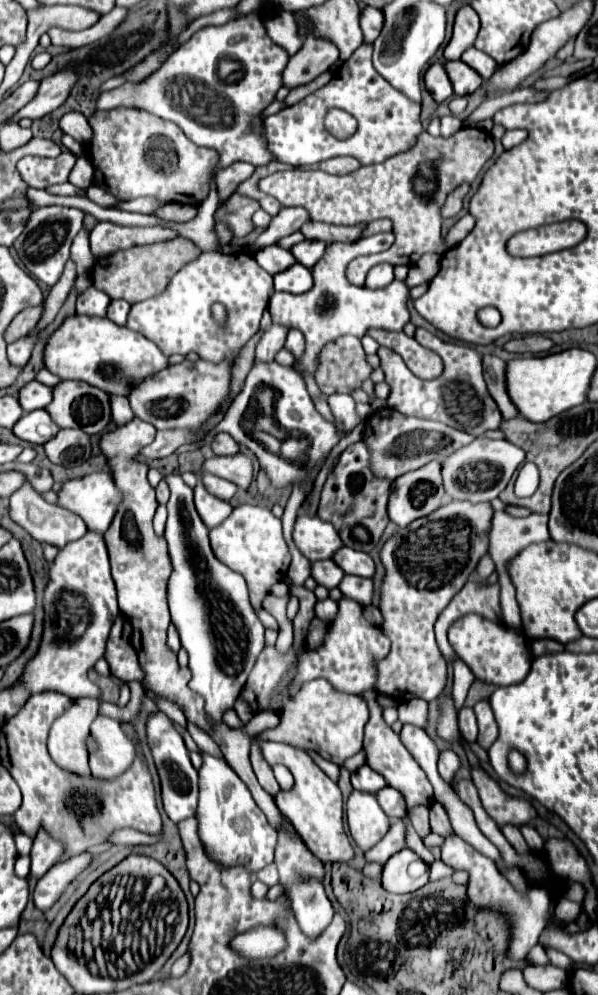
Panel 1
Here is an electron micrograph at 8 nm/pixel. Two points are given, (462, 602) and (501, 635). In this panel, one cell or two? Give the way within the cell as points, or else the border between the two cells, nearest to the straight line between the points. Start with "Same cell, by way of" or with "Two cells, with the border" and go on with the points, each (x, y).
Two cells, with the border (450, 628), (456, 619), (463, 619), (463, 616), (466, 615), (479, 615), (484, 619), (490, 620), (492, 623), (504, 624)

